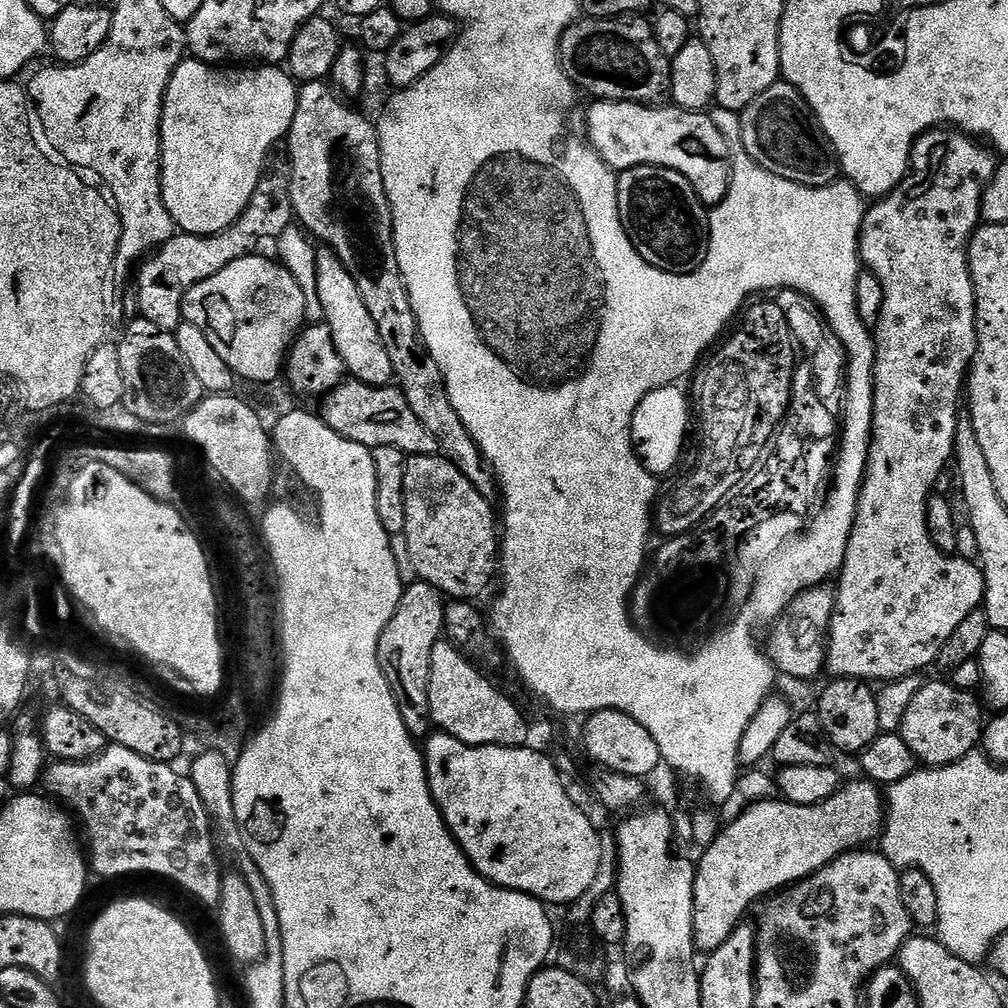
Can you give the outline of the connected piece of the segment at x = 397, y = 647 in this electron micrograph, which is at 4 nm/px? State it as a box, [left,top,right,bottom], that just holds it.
[378,582,445,738]

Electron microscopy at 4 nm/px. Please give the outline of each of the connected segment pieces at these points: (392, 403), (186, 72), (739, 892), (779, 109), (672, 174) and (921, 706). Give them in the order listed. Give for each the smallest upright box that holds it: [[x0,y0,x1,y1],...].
[[322,378,438,456],[160,58,297,236],[694,778,886,954],[740,82,841,188],[616,164,710,276],[898,680,986,768]]

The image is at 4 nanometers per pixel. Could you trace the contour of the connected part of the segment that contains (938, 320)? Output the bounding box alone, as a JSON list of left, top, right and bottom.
[826,126,998,682]

